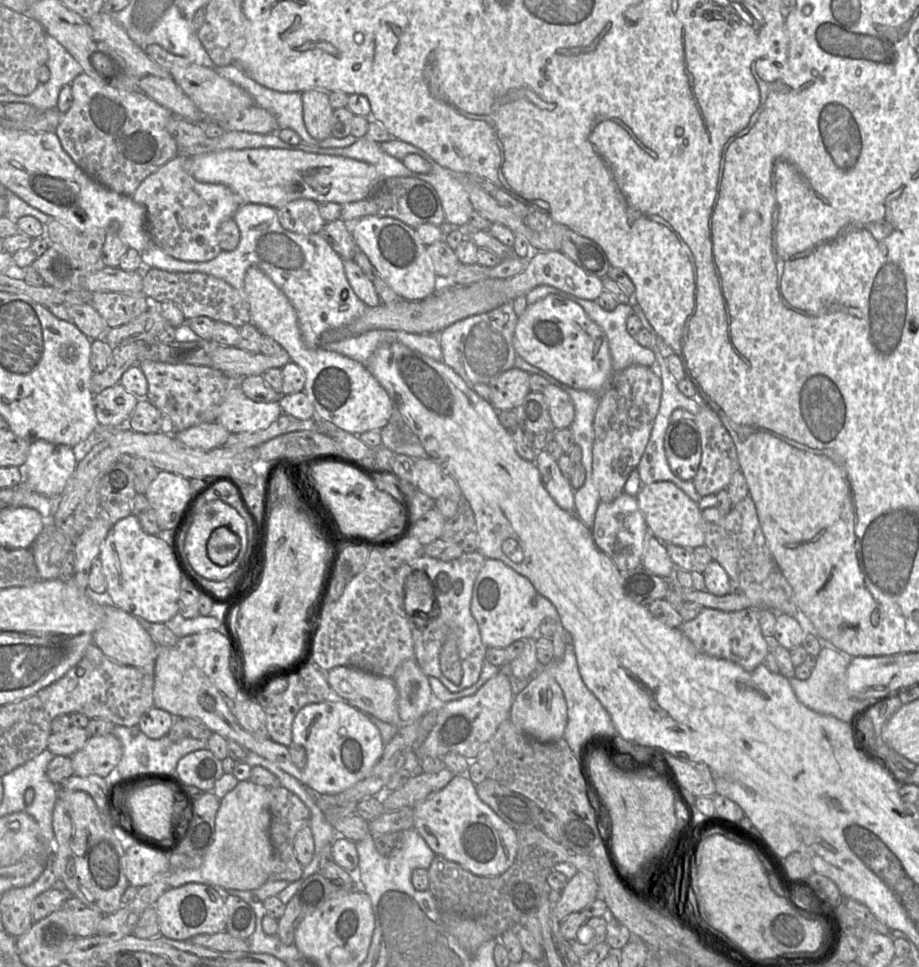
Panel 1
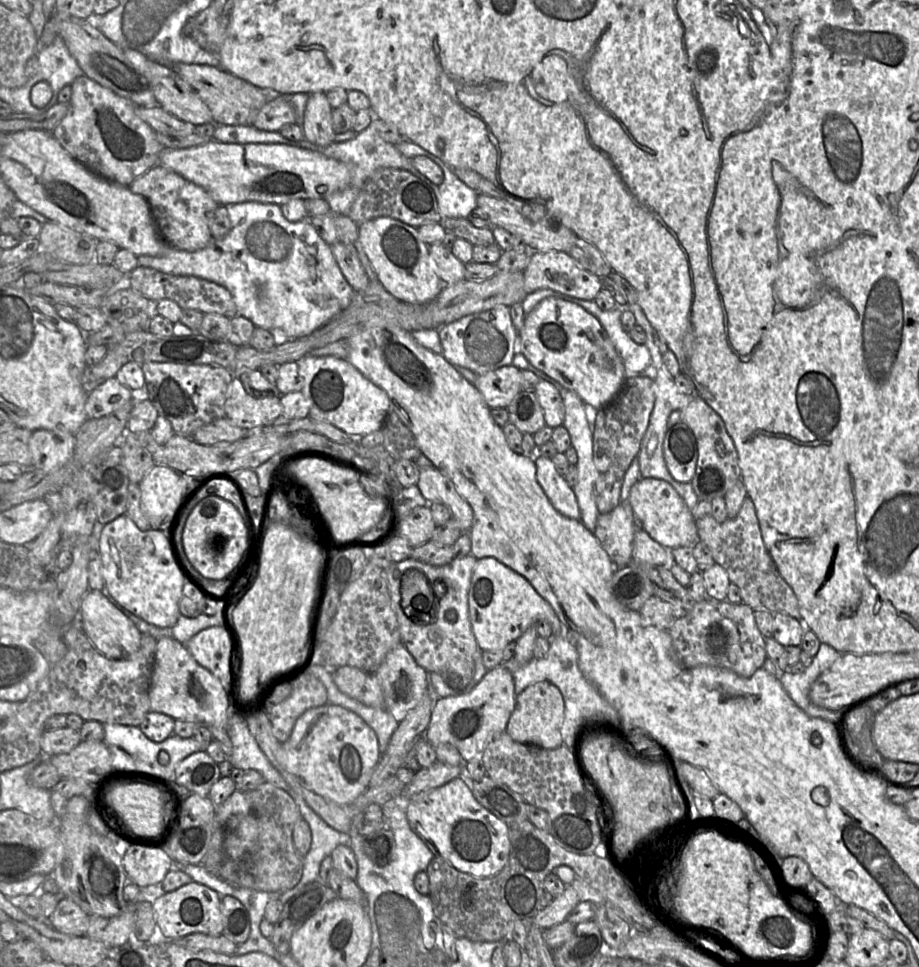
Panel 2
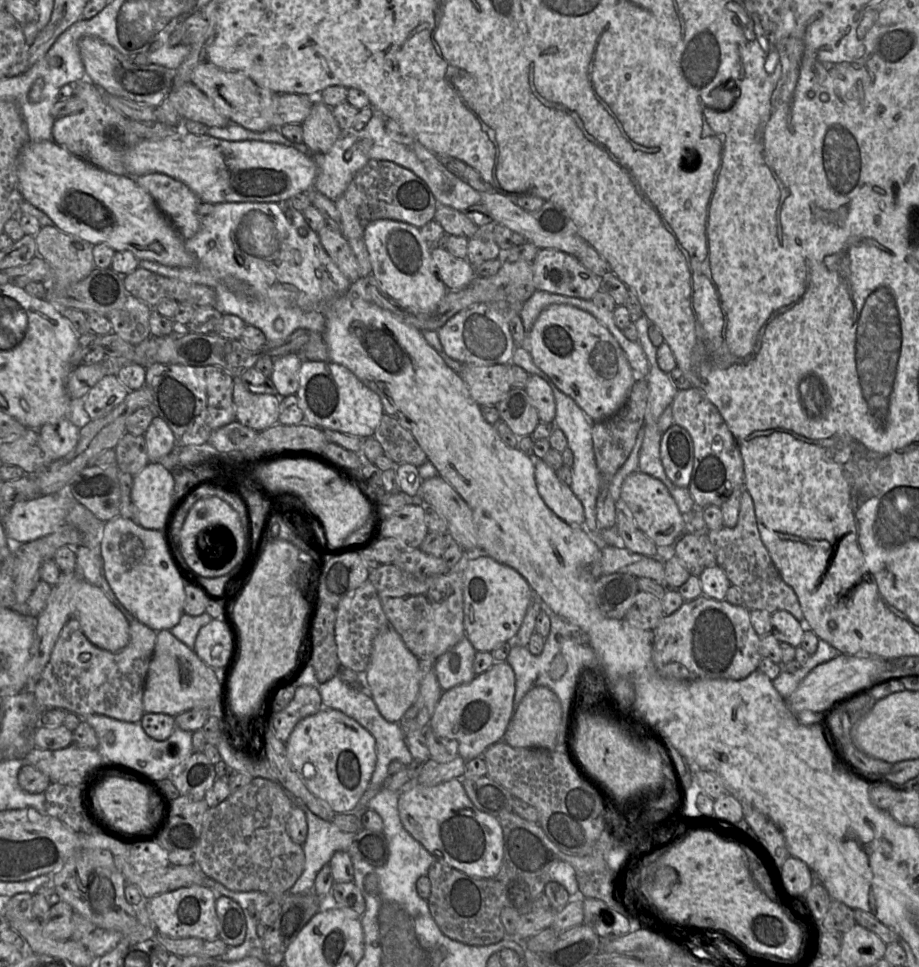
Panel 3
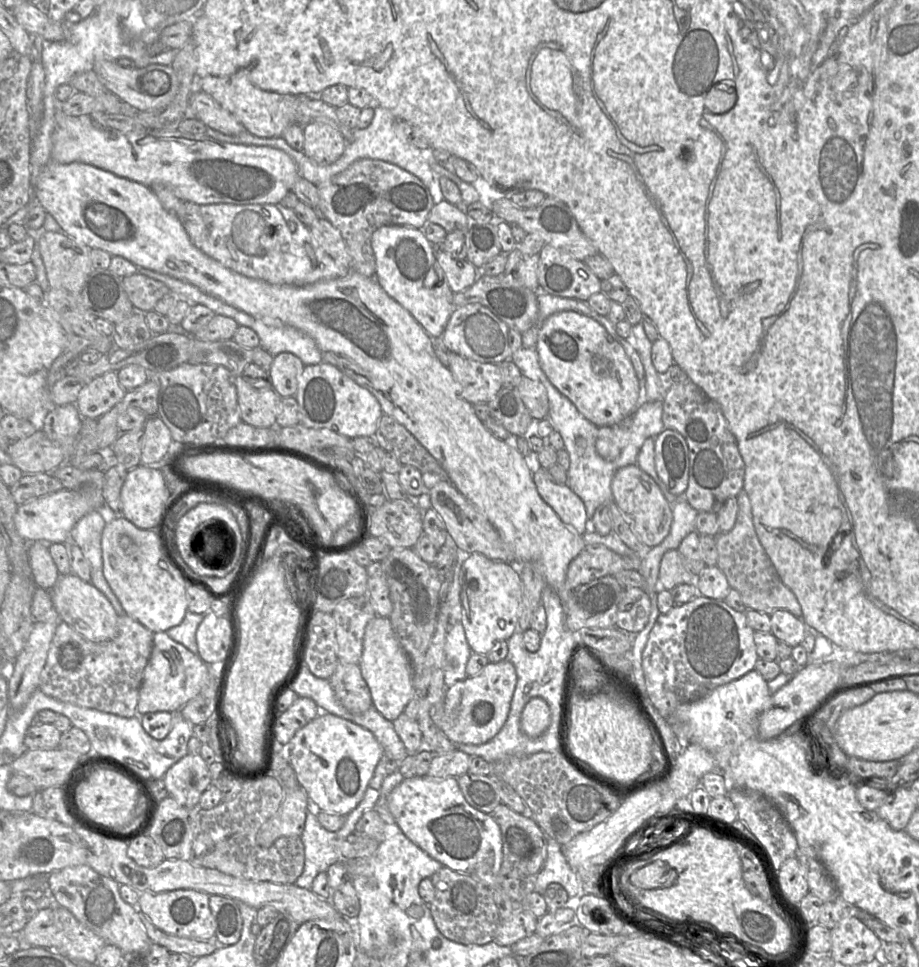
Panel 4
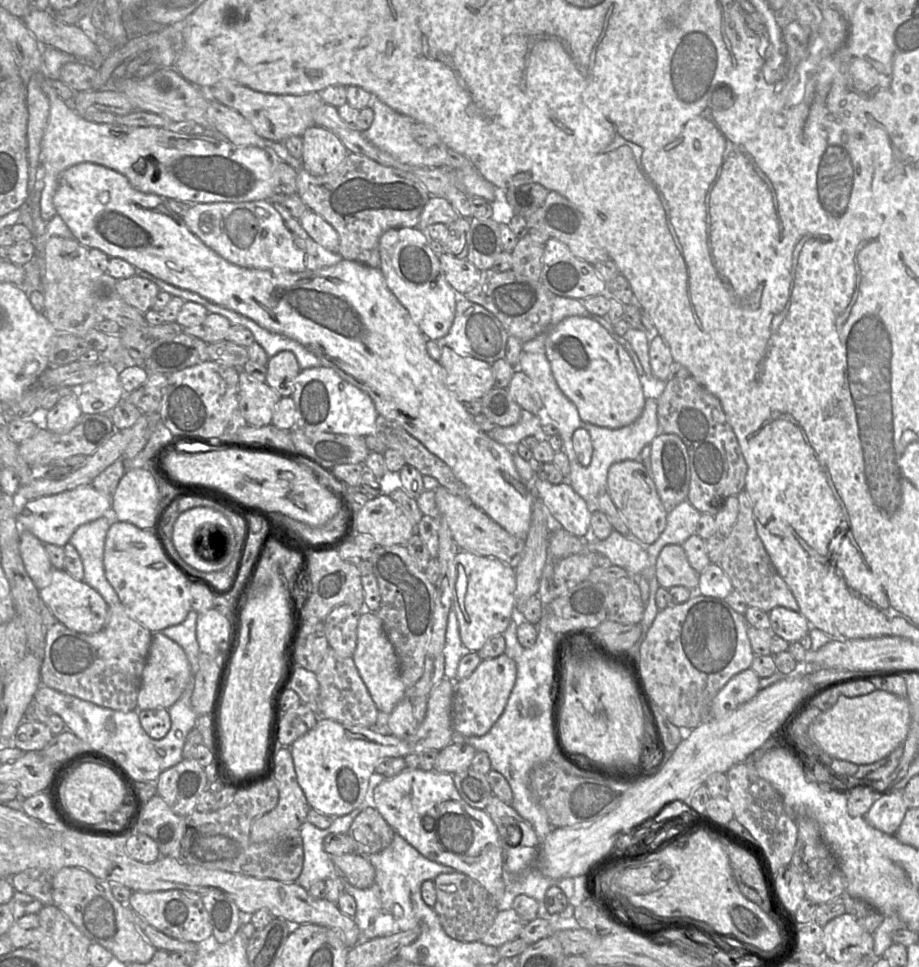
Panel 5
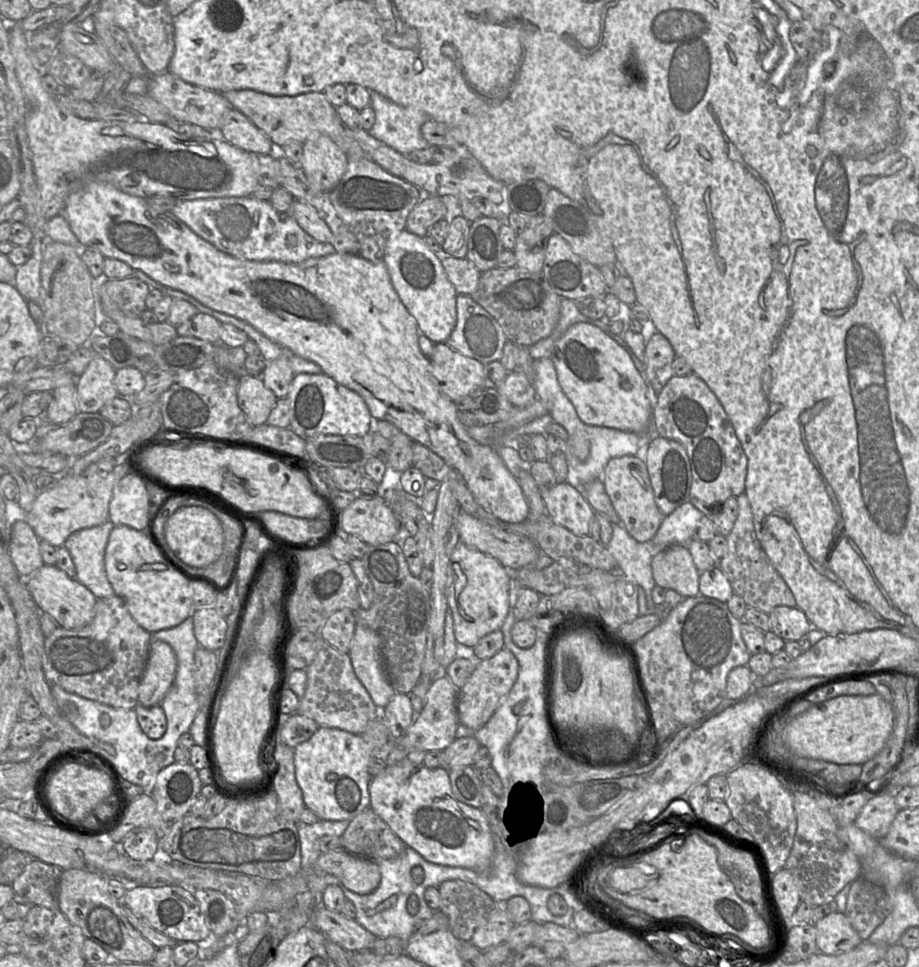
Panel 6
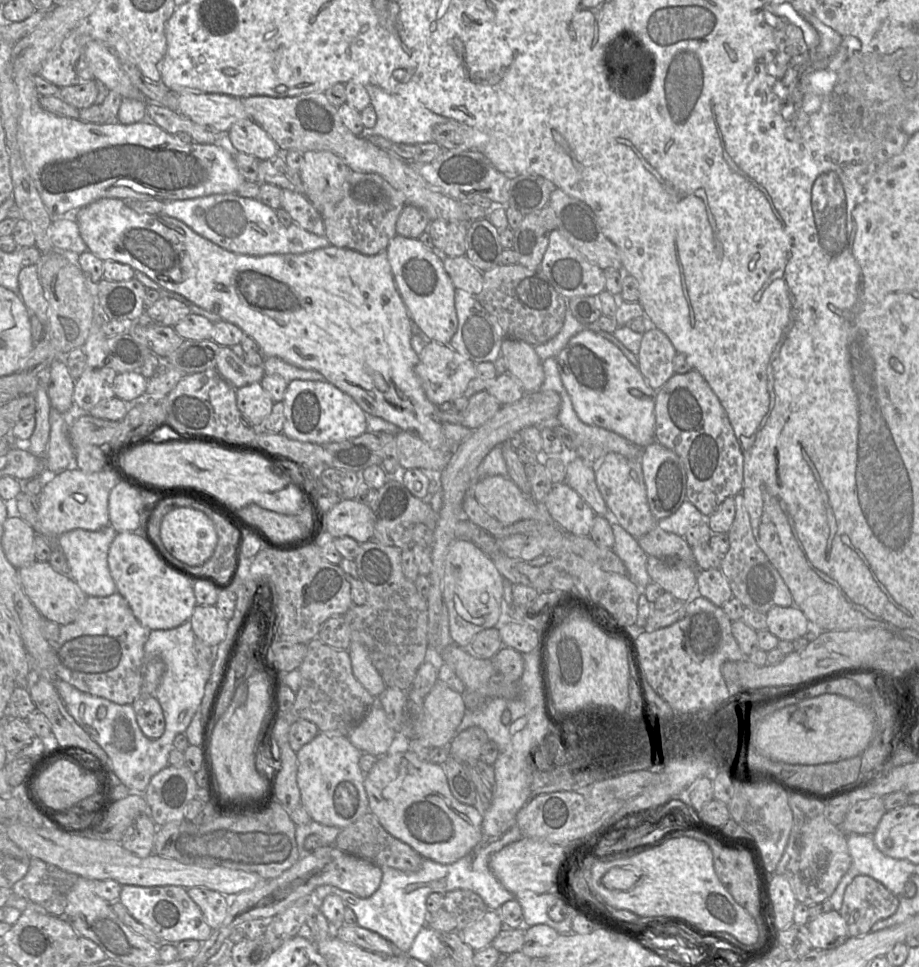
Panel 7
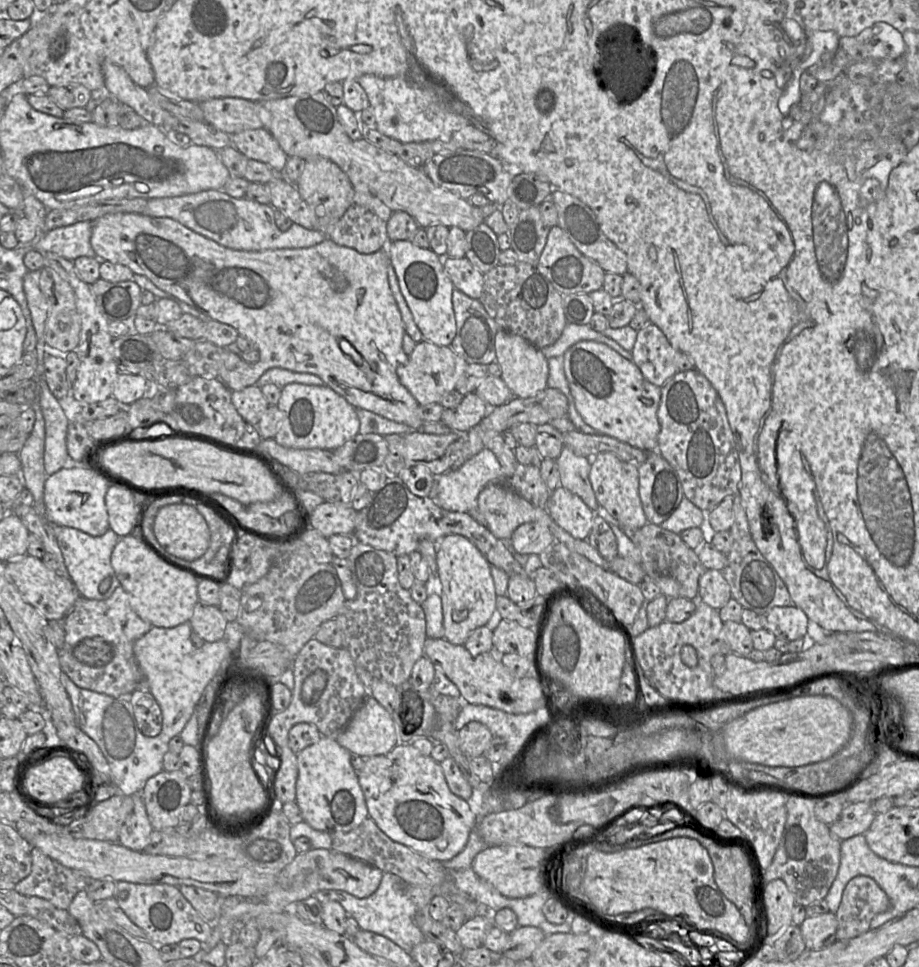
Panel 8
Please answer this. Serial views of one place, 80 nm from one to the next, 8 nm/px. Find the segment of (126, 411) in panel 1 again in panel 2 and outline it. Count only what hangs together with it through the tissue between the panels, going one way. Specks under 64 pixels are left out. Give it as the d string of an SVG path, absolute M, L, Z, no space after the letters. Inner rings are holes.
M116 376L106 380L88 394L85 410L88 419L110 415L135 399L137 393L120 384Z

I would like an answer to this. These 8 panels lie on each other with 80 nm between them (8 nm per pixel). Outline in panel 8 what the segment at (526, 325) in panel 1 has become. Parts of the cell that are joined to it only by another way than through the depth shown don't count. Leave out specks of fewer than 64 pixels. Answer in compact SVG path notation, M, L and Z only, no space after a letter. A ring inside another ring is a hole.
M583 340L562 356L563 367L577 411L599 434L644 451L657 450L660 424L657 411L661 388L645 379L638 366L606 344Z

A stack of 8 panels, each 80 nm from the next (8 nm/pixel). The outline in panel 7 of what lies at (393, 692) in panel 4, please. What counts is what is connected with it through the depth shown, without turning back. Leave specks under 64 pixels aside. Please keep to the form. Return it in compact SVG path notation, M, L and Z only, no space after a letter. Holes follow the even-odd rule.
M351 642L348 653L353 675L374 698L377 698L386 685L373 666L366 647L359 642Z

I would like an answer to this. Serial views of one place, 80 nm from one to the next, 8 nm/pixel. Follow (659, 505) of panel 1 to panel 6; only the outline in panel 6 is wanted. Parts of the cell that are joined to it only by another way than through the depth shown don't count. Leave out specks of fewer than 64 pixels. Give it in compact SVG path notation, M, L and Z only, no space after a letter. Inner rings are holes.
M643 454L611 459L603 472L602 482L626 531L638 542L649 543L664 519L657 507Z

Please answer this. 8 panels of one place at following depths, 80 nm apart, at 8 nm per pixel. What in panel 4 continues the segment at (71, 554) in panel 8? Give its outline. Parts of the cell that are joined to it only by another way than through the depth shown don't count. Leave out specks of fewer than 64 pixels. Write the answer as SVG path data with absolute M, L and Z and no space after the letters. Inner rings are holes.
M94 510L83 516L70 533L71 542L80 547L90 564L90 583L100 590L114 607L118 616L126 612L103 574L101 538L108 521L108 511Z

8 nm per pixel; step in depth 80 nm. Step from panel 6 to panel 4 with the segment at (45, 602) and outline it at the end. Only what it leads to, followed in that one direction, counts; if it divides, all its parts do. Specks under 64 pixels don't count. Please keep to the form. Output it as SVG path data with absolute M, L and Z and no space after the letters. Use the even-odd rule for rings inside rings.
M73 573L61 575L50 594L60 622L68 624L87 640L101 643L117 634L118 614L106 596L90 582Z

